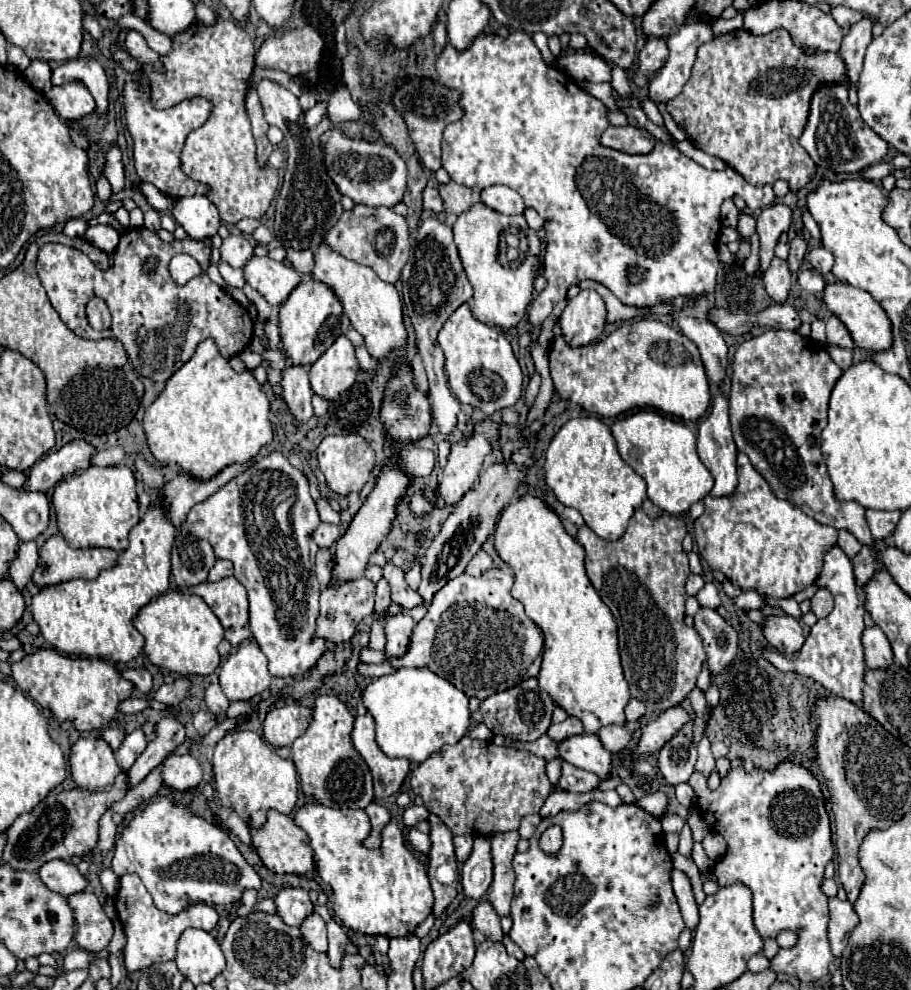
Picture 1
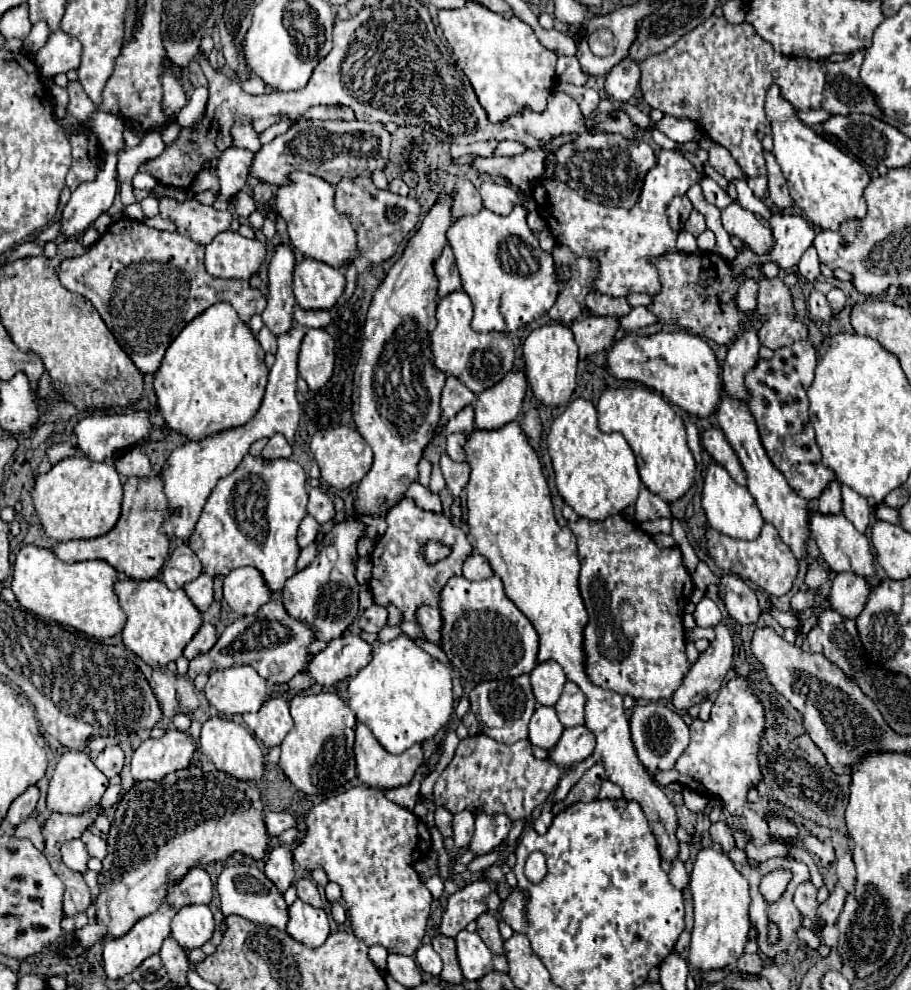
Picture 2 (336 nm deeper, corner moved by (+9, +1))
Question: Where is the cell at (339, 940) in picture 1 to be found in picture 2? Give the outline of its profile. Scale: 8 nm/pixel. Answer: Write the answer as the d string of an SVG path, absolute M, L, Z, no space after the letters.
M302 877L296 881L296 889L298 889L298 897L314 907L322 907L322 901L320 901L320 893L318 893L318 887L312 879L308 877Z

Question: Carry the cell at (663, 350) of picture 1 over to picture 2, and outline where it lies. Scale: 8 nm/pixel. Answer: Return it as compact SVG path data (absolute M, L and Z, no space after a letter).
M684 331L656 333L650 337L626 335L610 349L608 371L616 379L644 383L646 387L662 393L686 413L698 417L710 417L716 413L722 399L720 367L712 347L702 337Z

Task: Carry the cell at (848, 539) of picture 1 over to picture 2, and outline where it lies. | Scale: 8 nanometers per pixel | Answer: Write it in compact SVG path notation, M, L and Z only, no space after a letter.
M834 479L818 497L818 511L822 513L842 513L842 497L840 497L840 483Z

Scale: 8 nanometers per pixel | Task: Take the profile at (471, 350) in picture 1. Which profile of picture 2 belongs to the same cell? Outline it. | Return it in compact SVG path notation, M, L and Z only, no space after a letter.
M454 291L440 299L436 313L436 329L432 331L434 365L442 373L458 377L470 391L482 393L496 385L514 367L514 343L504 333L478 333L470 327L472 301L464 291Z

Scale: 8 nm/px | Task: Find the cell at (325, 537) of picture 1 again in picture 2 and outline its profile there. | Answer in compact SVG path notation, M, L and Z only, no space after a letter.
M306 515L298 527L298 537L296 537L298 547L302 549L302 547L314 543L316 535L318 535L318 521L314 521L312 515Z

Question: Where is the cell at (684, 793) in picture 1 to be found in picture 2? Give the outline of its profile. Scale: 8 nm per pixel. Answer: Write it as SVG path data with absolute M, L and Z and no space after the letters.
M684 789L682 795L684 795L684 805L686 805L690 811L694 811L694 813L704 811L706 805L708 805L708 799L706 799L704 795L692 791L692 789Z

